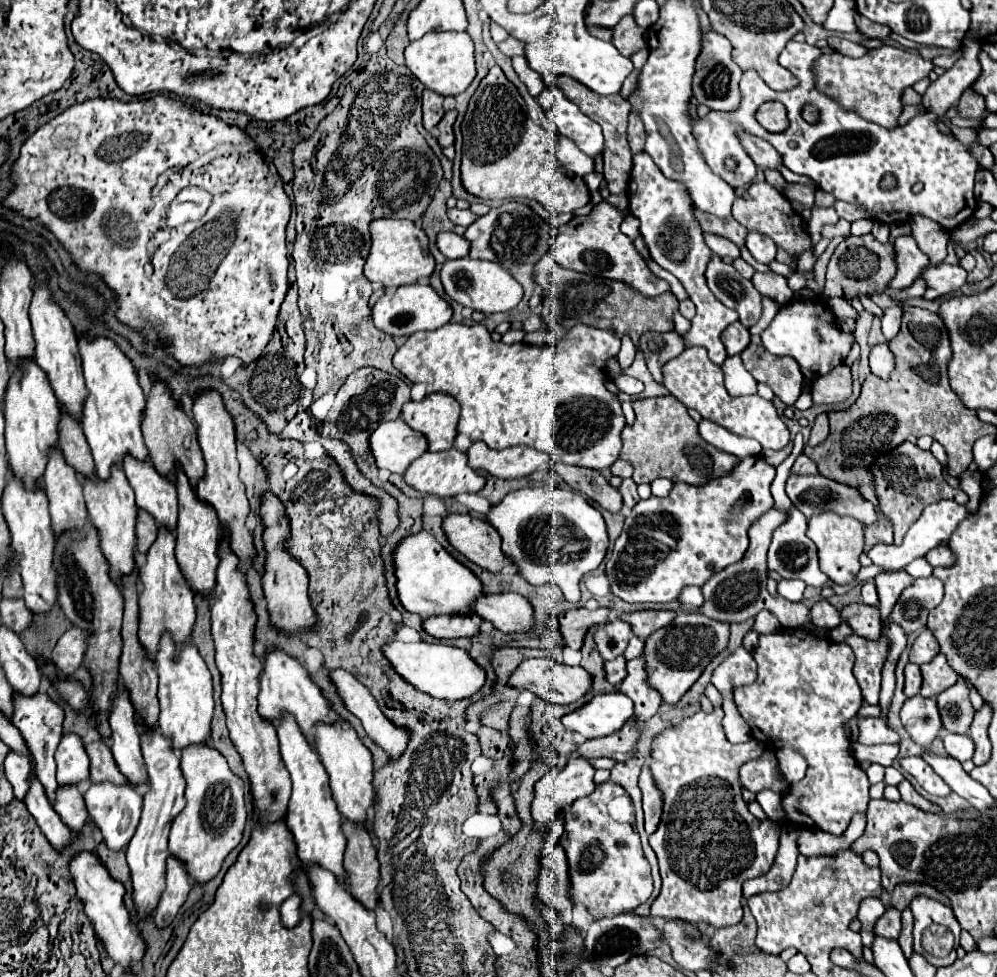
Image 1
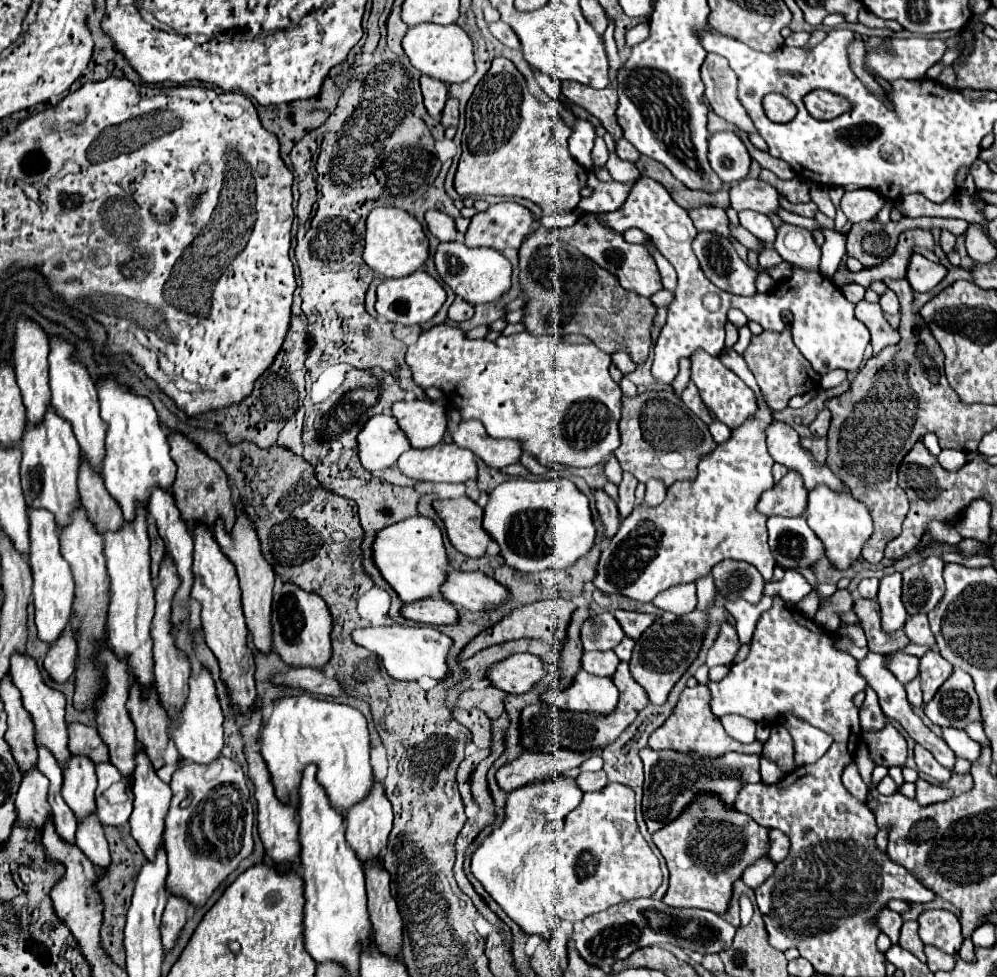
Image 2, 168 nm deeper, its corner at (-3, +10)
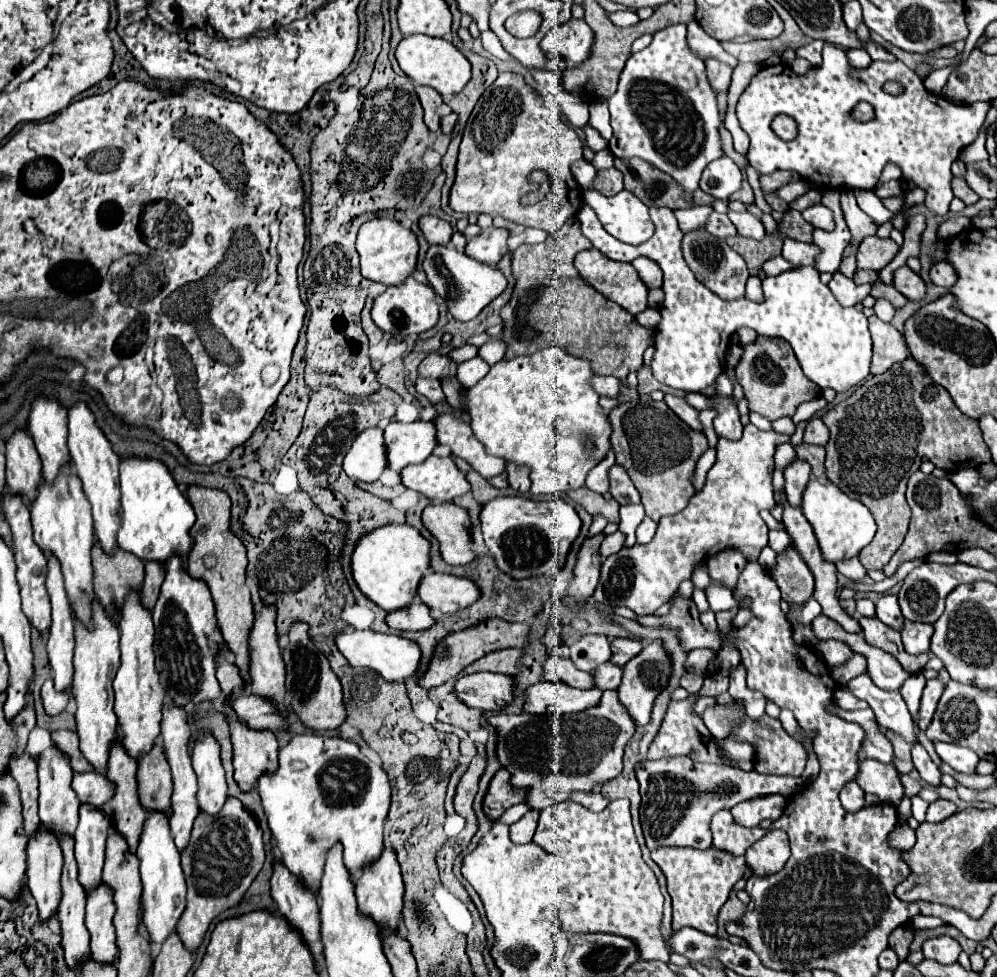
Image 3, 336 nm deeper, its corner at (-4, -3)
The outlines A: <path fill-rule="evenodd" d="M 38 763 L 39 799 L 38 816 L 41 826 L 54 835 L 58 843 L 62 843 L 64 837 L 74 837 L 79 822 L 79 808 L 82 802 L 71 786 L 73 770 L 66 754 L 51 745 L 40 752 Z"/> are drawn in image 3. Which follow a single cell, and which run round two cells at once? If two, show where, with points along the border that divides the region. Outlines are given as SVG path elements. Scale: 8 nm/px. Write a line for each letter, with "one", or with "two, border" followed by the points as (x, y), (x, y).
A: one

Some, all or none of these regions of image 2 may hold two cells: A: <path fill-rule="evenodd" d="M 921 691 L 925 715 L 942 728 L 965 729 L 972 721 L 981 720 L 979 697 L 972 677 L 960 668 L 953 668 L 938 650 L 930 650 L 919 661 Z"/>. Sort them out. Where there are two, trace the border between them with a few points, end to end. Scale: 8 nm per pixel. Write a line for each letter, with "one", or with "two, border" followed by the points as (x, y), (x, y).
A: two, border (953, 668), (947, 679), (927, 704)

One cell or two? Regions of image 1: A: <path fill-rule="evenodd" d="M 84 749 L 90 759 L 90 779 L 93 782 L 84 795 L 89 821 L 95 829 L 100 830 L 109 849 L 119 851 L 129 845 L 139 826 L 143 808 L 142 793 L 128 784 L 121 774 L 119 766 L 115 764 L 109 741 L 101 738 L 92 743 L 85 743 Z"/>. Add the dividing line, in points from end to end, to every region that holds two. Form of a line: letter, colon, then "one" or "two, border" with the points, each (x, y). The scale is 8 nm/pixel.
A: two, border (93, 783), (107, 780), (116, 784), (127, 784)

